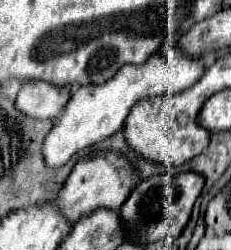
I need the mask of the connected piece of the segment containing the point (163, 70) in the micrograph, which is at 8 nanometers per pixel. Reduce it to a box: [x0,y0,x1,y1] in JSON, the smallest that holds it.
[42,49,204,169]

